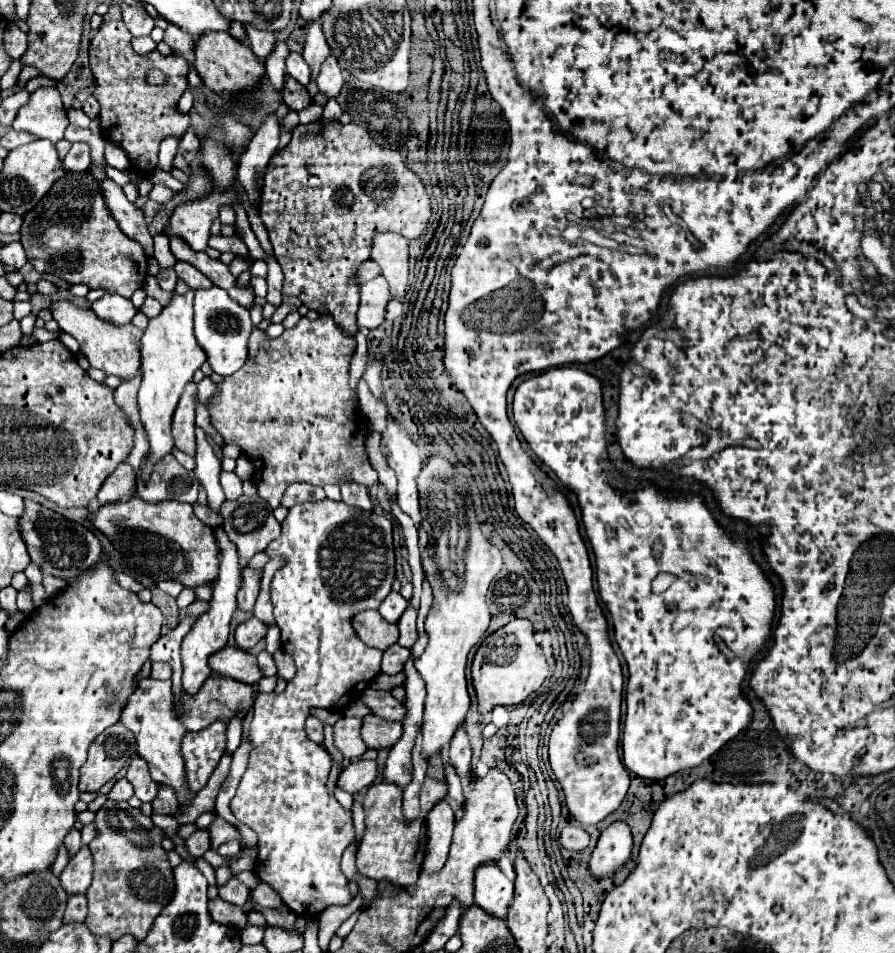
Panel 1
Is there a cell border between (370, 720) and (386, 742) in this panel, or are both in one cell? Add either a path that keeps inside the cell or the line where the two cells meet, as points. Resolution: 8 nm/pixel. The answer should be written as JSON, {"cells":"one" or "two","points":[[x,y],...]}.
{"cells":"one","points":[[376,732]]}

